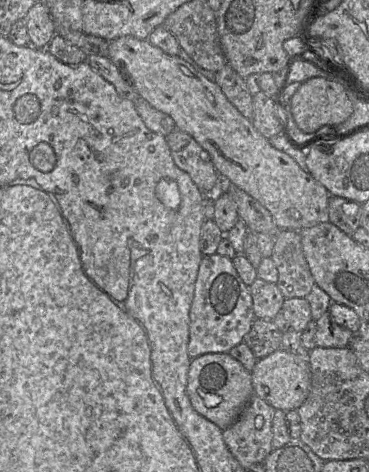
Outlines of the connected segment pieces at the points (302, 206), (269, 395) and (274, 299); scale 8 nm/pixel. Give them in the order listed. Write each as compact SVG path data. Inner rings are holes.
M122 36L108 43L108 57L133 85L137 93L153 108L169 115L176 129L189 134L210 156L223 182L245 191L272 215L278 229L301 231L328 220L329 191L286 153L274 148L259 133L250 119L244 117L227 99L221 88L197 72L178 55L169 55L150 42L133 36Z
M283 349L258 359L251 371L254 395L257 395L274 409L288 412L298 409L306 400L311 389L311 370L307 359Z
M256 278L249 288L255 317L273 320L282 309L285 300L276 283L269 283Z

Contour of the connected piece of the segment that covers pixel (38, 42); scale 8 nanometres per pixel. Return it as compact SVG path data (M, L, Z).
M41 1L36 2L23 18L29 35L29 46L46 49L57 33L57 26Z

